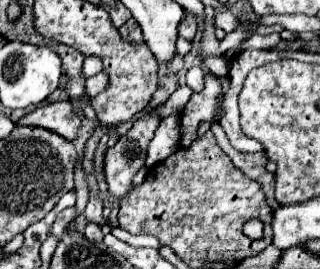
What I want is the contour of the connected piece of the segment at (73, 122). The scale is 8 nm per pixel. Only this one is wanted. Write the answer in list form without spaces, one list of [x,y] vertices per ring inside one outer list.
[[[50,103],[50,105],[42,105],[34,109],[32,113],[24,115],[18,123],[44,127],[48,131],[62,135],[68,141],[74,141],[82,127],[82,117],[80,113],[76,113],[72,103]]]

